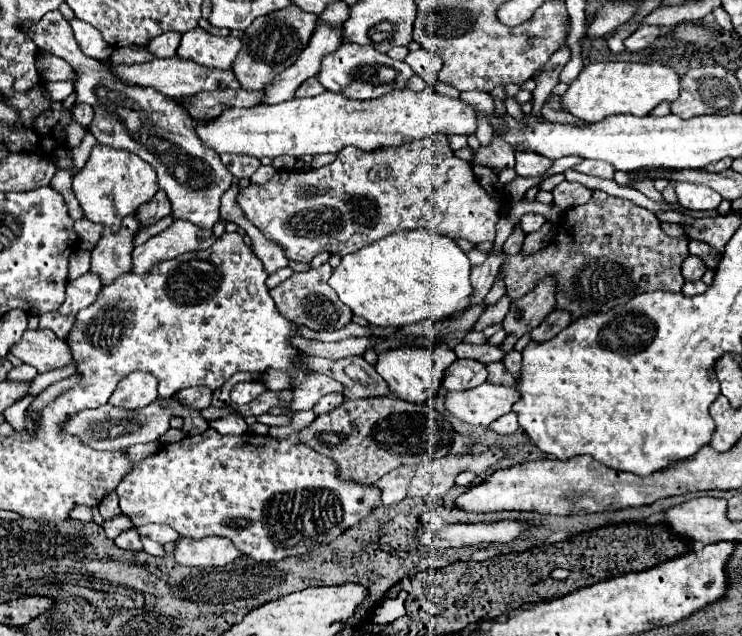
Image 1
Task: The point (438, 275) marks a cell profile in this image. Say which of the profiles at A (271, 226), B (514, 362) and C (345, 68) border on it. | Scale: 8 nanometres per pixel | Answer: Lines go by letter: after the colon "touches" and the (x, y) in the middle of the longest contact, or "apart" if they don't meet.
A: touches (399, 231)
B: apart
C: apart

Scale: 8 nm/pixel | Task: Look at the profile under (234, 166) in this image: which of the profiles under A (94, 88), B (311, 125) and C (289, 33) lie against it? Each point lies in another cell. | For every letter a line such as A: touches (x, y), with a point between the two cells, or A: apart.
A: touches (225, 166)
B: touches (240, 153)
C: apart

